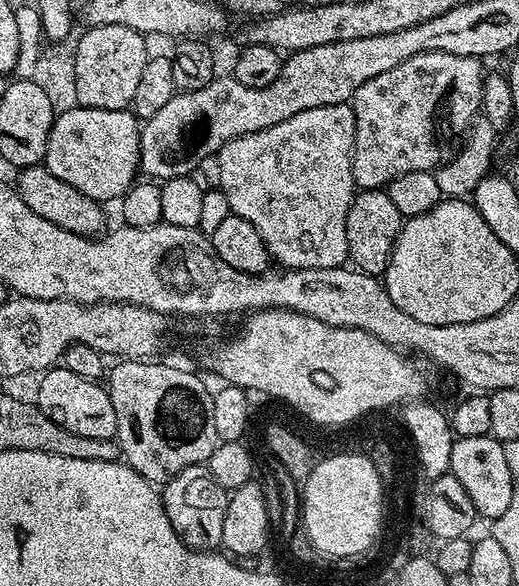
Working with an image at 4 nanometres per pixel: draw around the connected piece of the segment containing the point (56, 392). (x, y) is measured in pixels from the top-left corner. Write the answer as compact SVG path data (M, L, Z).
M54 367L40 378L37 385L37 396L35 402L47 416L55 421L59 427L74 432L75 435L86 436L91 440L111 440L117 435L117 420L115 419L115 403L111 403L111 395L104 384L98 383L91 378L84 378L83 375L64 367Z

